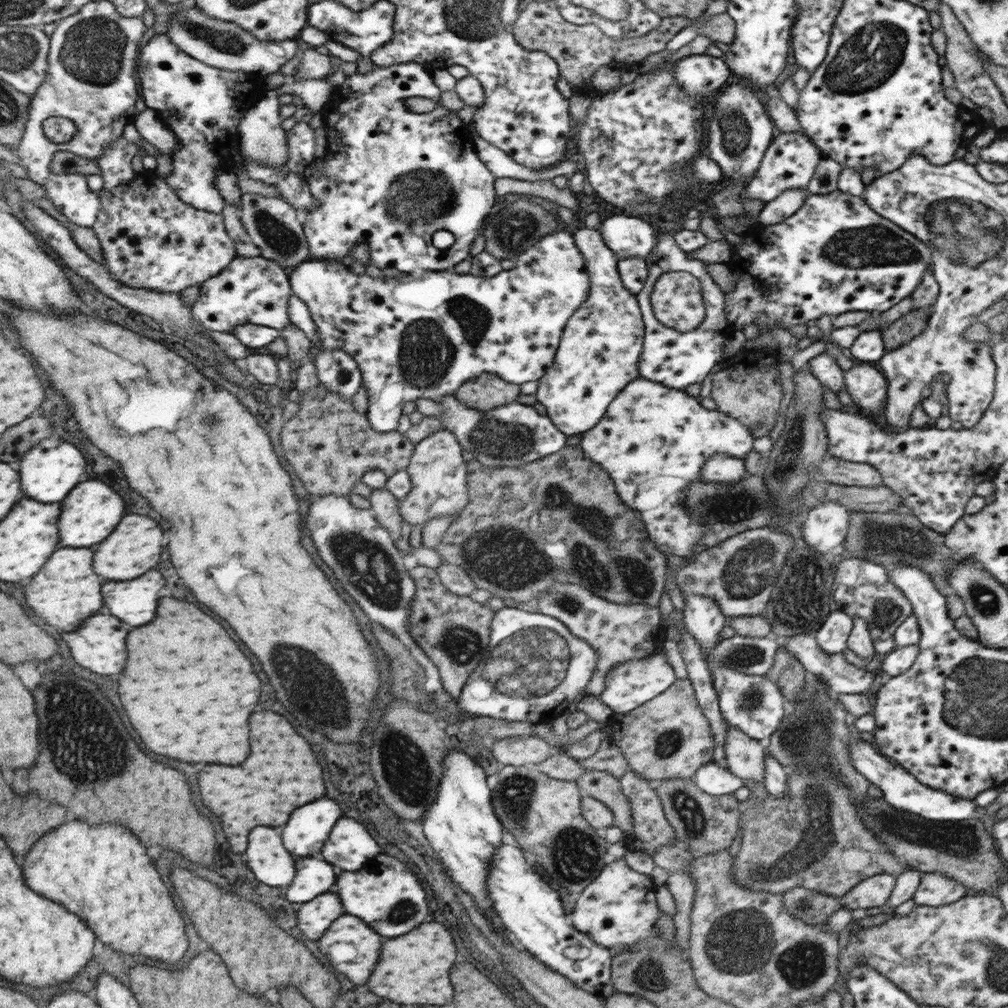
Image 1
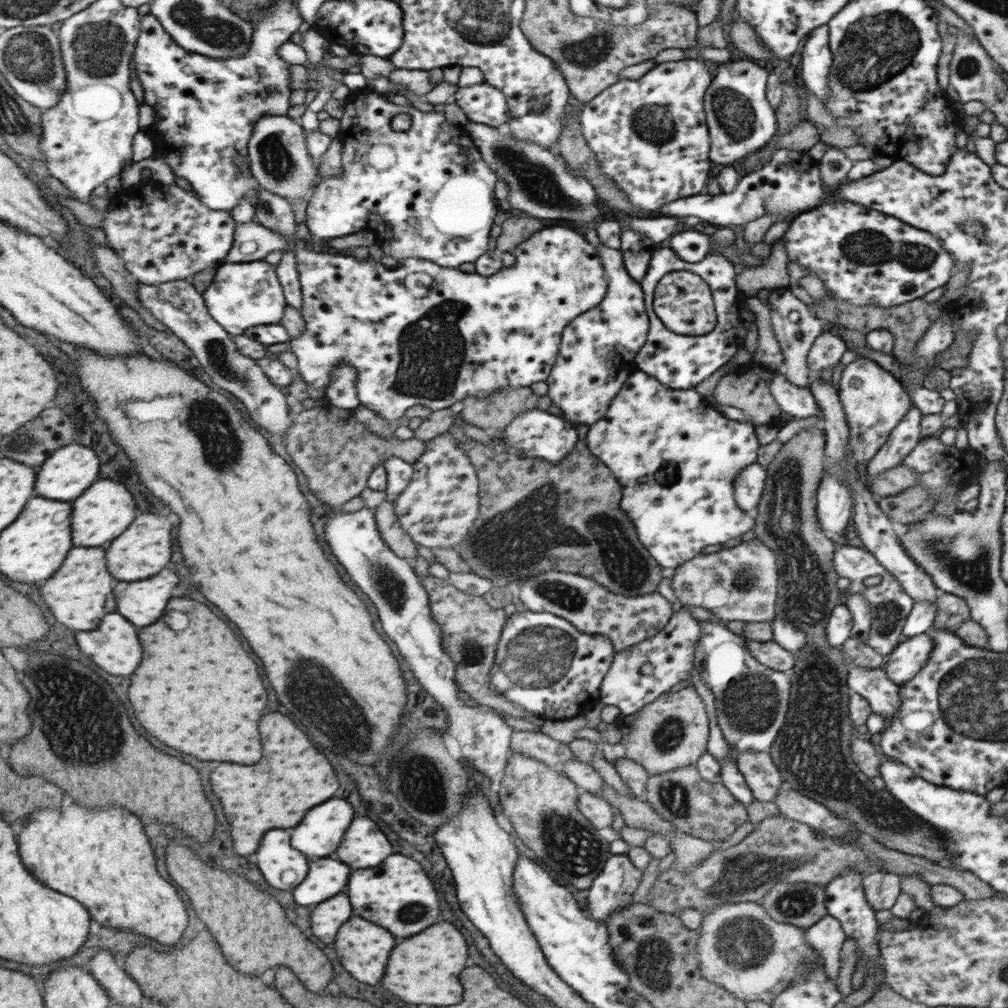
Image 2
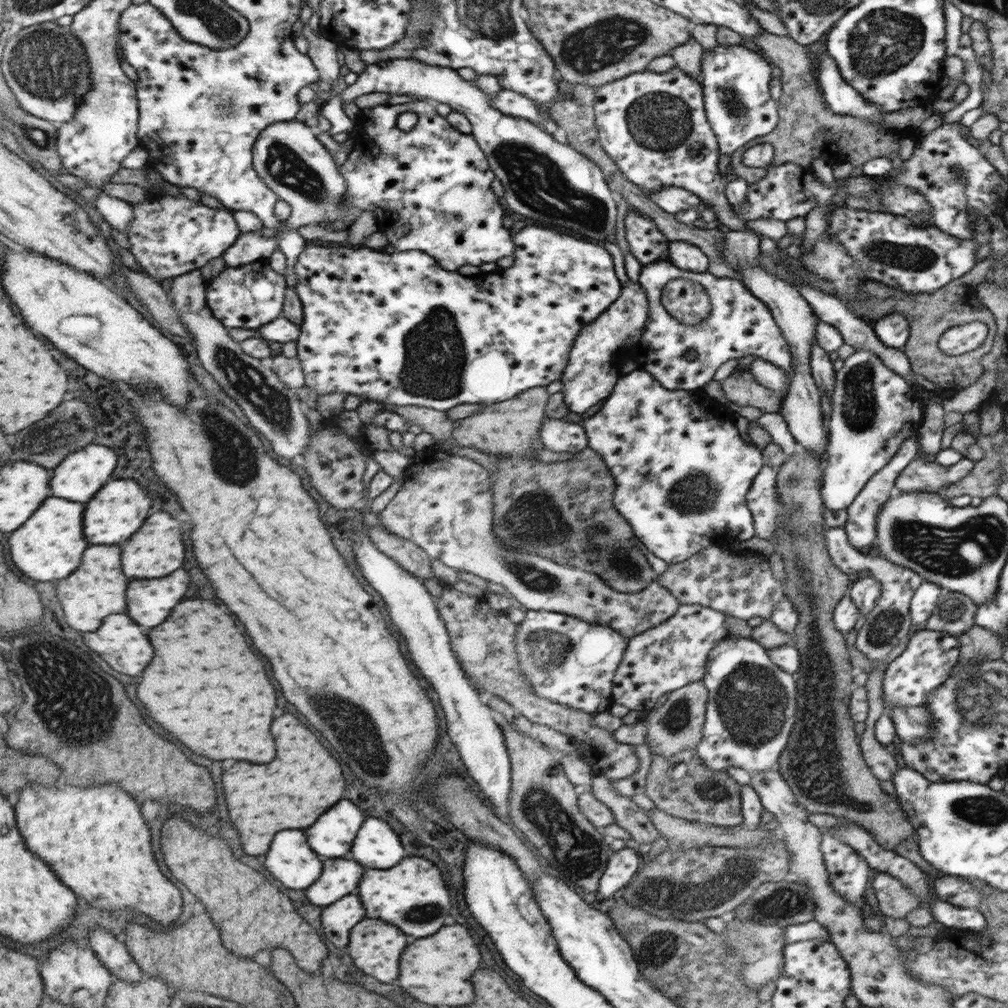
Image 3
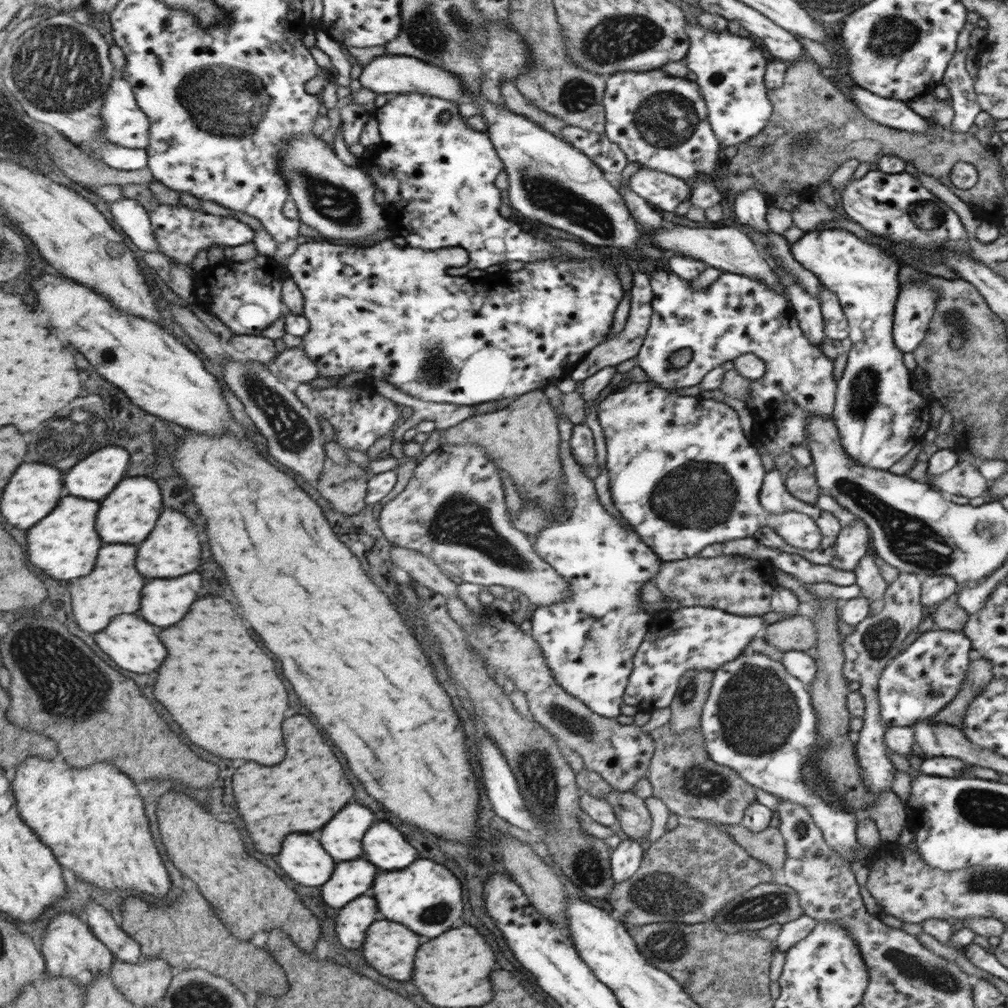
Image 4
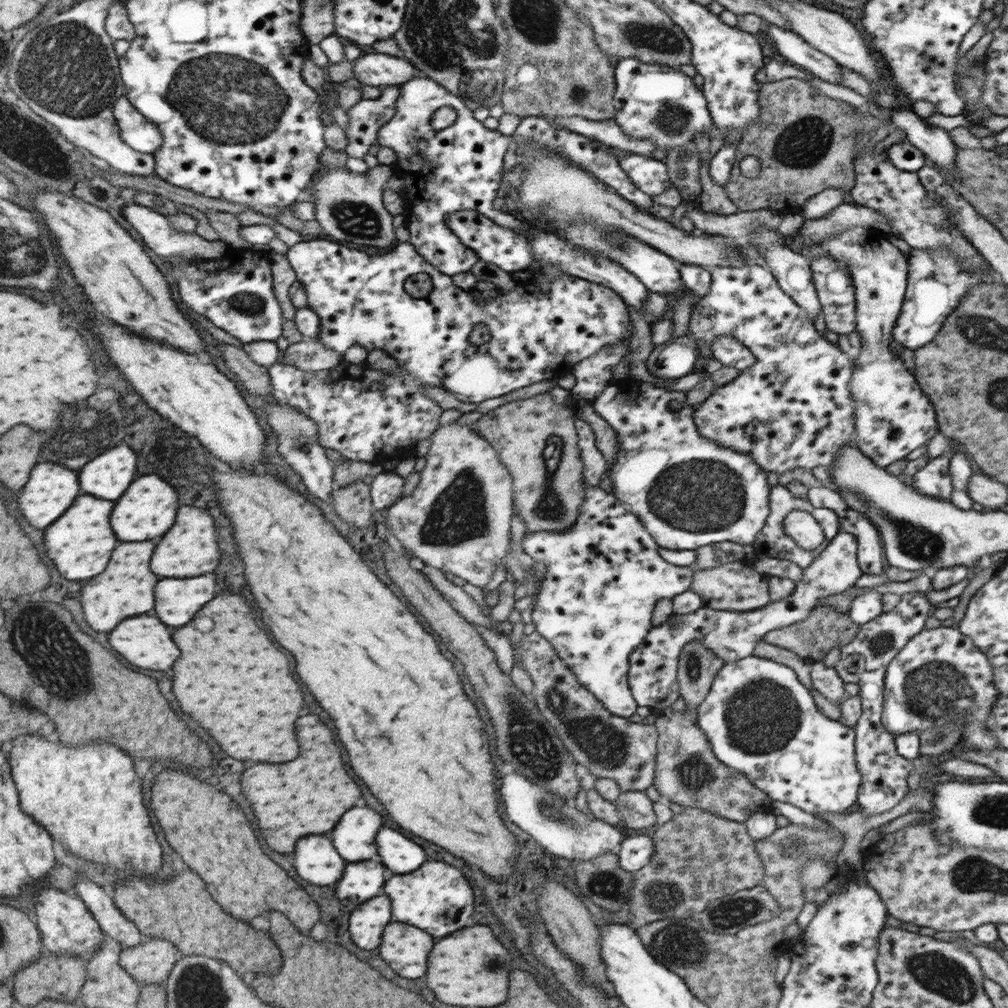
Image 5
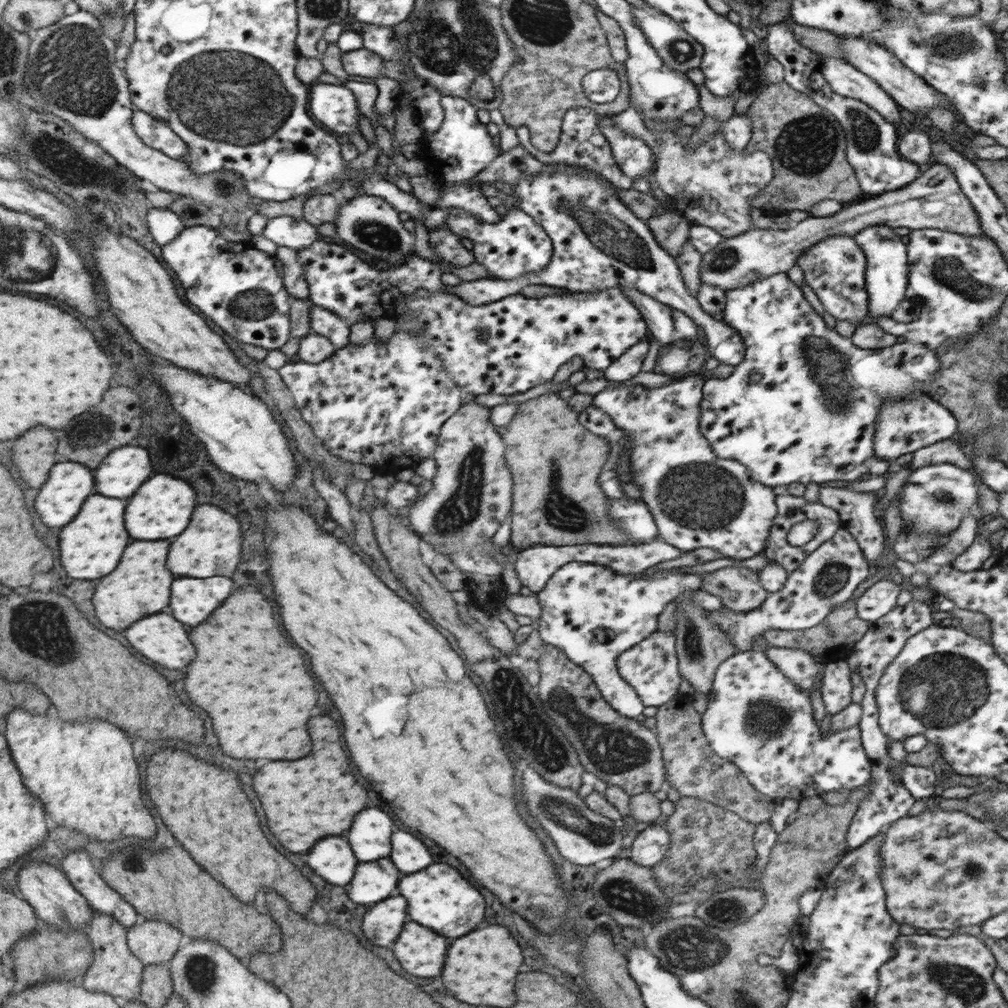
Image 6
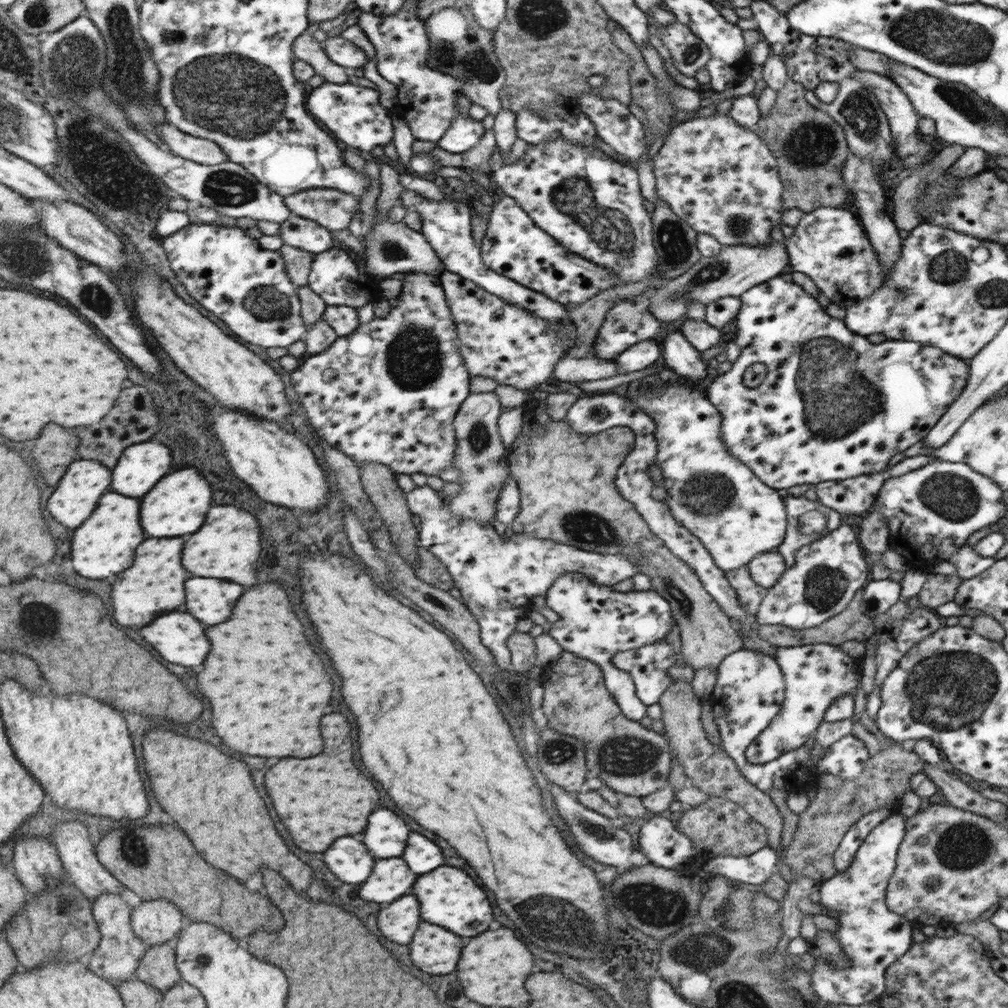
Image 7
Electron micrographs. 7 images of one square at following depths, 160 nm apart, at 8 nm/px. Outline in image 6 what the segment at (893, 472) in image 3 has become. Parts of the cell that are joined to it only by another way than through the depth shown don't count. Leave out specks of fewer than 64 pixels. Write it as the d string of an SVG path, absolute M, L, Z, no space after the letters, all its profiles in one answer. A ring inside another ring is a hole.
M842 527L835 531L829 541L809 553L804 561L789 572L784 586L777 592L768 593L763 604L748 613L725 609L708 611L706 618L715 623L719 631L730 640L738 652L749 651L755 638L767 630L805 630L823 620L833 606L845 602L855 586L869 576L867 561L859 552L855 536ZM657 631L636 646L631 646L615 659L615 668L617 668L618 674L633 688L645 707L659 708L671 701L678 692L681 678L678 678L675 643L674 632Z

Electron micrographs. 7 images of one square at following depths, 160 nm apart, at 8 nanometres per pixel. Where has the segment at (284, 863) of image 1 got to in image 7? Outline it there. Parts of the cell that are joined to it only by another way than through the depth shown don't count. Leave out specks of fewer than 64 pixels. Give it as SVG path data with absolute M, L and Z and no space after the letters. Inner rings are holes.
M343 836L333 842L333 846L323 854L327 866L347 884L363 882L373 866L373 858L367 854L365 846L351 836Z

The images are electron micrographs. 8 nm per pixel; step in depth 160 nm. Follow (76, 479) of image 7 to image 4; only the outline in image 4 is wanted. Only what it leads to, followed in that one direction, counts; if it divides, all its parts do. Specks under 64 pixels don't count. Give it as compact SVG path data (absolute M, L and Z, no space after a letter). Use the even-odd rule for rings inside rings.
M37 462L21 464L21 470L17 470L13 482L9 482L9 488L5 488L1 496L1 514L5 516L5 520L23 530L33 528L37 522L41 522L45 516L49 516L55 510L57 502L63 496L69 494L63 486L64 476L63 472L59 472L53 466L45 466Z

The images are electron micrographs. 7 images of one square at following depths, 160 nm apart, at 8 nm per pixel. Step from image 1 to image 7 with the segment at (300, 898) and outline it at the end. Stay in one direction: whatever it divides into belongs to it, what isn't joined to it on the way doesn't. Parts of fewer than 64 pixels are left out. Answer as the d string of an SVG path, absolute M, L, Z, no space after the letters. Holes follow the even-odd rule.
M401 858L375 860L371 874L359 884L357 894L359 898L369 902L390 904L396 898L411 894L416 878L417 876L405 866Z

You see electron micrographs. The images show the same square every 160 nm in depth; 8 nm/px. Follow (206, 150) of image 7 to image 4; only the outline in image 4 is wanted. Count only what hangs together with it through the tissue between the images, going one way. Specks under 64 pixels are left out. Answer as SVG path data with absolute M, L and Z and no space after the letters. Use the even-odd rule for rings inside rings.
M120 73L115 74L100 112L104 122L102 132L104 132L104 138L113 145L146 149L151 146L150 118L135 100L135 93L134 86L125 77Z

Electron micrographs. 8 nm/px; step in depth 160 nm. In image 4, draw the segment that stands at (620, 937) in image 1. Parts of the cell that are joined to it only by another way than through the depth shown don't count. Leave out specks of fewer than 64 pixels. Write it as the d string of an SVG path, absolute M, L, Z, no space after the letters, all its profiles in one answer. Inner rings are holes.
M626 839L620 841L618 845L611 850L609 857L609 870L613 882L619 883L631 877L633 872L640 868L641 858L644 858L641 846L635 839Z

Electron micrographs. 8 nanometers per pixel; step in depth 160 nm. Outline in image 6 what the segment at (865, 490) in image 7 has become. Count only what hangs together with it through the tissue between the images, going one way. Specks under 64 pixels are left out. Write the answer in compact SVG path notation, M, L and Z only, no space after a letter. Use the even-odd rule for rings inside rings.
M825 486L818 488L816 502L823 503L825 506L837 511L840 526L855 536L857 542L860 543L861 550L863 550L864 559L869 564L876 564L884 551L885 534L877 513L875 495L872 492L859 493L850 491L845 487Z

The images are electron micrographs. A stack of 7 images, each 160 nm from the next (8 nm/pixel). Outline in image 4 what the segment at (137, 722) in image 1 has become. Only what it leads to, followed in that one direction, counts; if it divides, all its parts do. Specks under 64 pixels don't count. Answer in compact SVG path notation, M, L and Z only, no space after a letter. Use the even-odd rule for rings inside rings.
M219 596L199 600L191 606L189 616L185 616L183 622L161 632L161 640L169 648L169 660L165 660L159 670L155 698L173 714L191 742L229 760L243 758L265 766L275 766L285 760L287 748L281 724L285 722L285 710L289 708L289 692L277 672L275 660L257 640L253 640L233 604L227 606L225 598Z

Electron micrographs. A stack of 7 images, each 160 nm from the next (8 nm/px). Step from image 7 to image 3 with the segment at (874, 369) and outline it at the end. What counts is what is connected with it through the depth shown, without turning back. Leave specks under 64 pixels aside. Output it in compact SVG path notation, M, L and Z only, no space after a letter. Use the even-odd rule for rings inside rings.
M657 259L641 267L638 283L648 299L649 317L645 326L645 338L641 339L641 346L637 350L636 365L648 371L654 379L661 382L669 390L694 390L703 387L705 376L713 376L726 360L739 359L745 355L758 356L778 366L786 376L784 390L775 394L783 399L788 392L790 378L792 377L792 358L788 351L788 343L780 333L780 327L764 303L753 296L752 292L745 290L739 280L733 278L715 278L709 272L695 272L677 268L669 260ZM683 278L689 282L699 284L710 300L710 311L707 318L697 324L681 324L669 316L661 306L659 296L663 286L669 280ZM692 350L694 357L686 360L687 351Z

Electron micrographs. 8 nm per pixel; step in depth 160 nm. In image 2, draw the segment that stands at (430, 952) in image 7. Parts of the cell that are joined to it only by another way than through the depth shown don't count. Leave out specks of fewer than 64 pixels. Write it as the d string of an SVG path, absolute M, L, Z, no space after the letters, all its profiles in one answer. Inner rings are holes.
M349 918L349 922L345 926L341 926L341 934L337 936L335 948L341 956L340 960L343 960L342 965L349 970L349 974L355 980L375 984L375 982L379 982L379 978L385 970L387 954L393 948L393 944L395 944L395 940L385 928L379 928L363 918Z

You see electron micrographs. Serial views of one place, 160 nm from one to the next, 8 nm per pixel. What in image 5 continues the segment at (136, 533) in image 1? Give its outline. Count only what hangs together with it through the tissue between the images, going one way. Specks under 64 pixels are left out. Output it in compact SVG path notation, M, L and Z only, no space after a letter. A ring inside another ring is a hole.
M183 506L177 514L177 522L169 534L157 544L153 554L153 572L165 578L193 578L197 574L209 574L219 568L221 550L217 542L217 528L213 516L205 510Z

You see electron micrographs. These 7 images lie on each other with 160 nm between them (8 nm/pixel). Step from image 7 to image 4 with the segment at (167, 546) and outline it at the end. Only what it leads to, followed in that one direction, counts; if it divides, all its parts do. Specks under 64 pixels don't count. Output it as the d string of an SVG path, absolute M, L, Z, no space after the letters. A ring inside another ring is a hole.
M109 544L101 550L97 558L97 570L85 578L77 578L73 592L73 612L77 624L87 632L101 632L109 626L111 618L117 614L133 614L141 608L141 590L147 582L135 568L137 562L137 546L129 544Z

